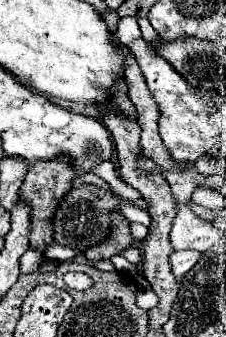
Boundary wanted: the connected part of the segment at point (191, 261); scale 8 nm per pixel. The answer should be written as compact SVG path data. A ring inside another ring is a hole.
M181 250L181 252L173 252L169 256L169 262L171 262L171 268L173 268L173 274L175 278L183 278L197 262L199 262L201 254L197 250Z

